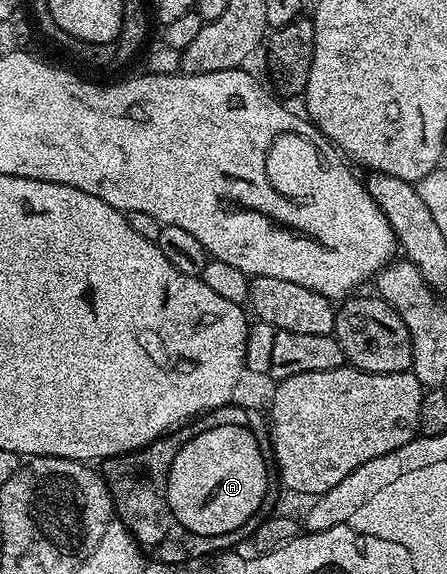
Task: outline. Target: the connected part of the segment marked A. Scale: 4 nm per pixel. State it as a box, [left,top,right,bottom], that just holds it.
[169,424,267,534]

